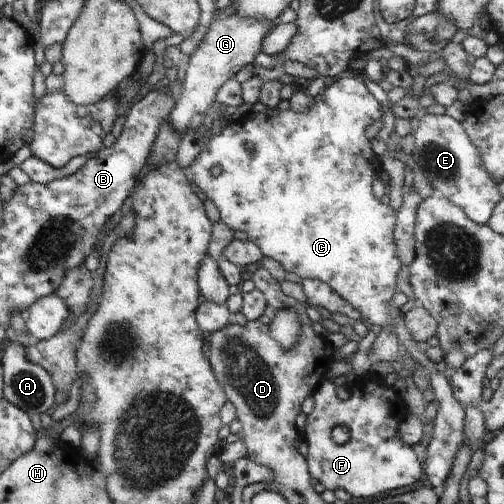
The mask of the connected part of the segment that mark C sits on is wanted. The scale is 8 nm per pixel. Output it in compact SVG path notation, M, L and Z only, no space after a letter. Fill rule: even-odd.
M348 71L331 80L320 96L313 96L314 102L308 110L279 110L276 106L262 112L248 112L244 116L235 115L229 125L206 141L190 170L194 174L194 182L214 202L226 226L247 234L248 241L254 242L265 257L277 260L286 271L294 272L303 279L316 278L326 282L358 310L371 327L388 328L396 336L401 351L406 350L417 366L426 368L438 414L433 420L432 439L426 446L423 470L433 488L440 488L446 484L454 458L463 445L465 410L452 394L454 390L446 371L440 372L436 363L418 350L417 340L410 336L402 311L390 306L402 263L396 256L394 246L395 211L372 193L372 182L382 168L379 157L374 154L366 138L366 129L380 119L382 105L368 91L364 82L363 74ZM213 166L221 167L220 175L212 173Z

